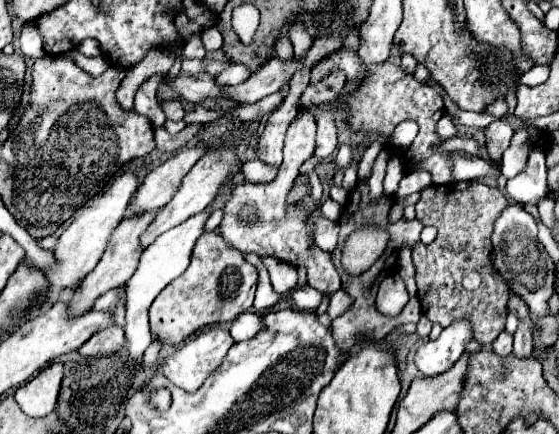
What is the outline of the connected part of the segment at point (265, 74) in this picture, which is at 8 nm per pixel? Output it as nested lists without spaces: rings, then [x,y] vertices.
[[[274,57],[244,83],[236,87],[224,87],[222,93],[226,93],[226,97],[230,97],[234,103],[256,103],[262,97],[276,93],[294,75],[294,69],[296,61],[282,63],[278,57]]]

